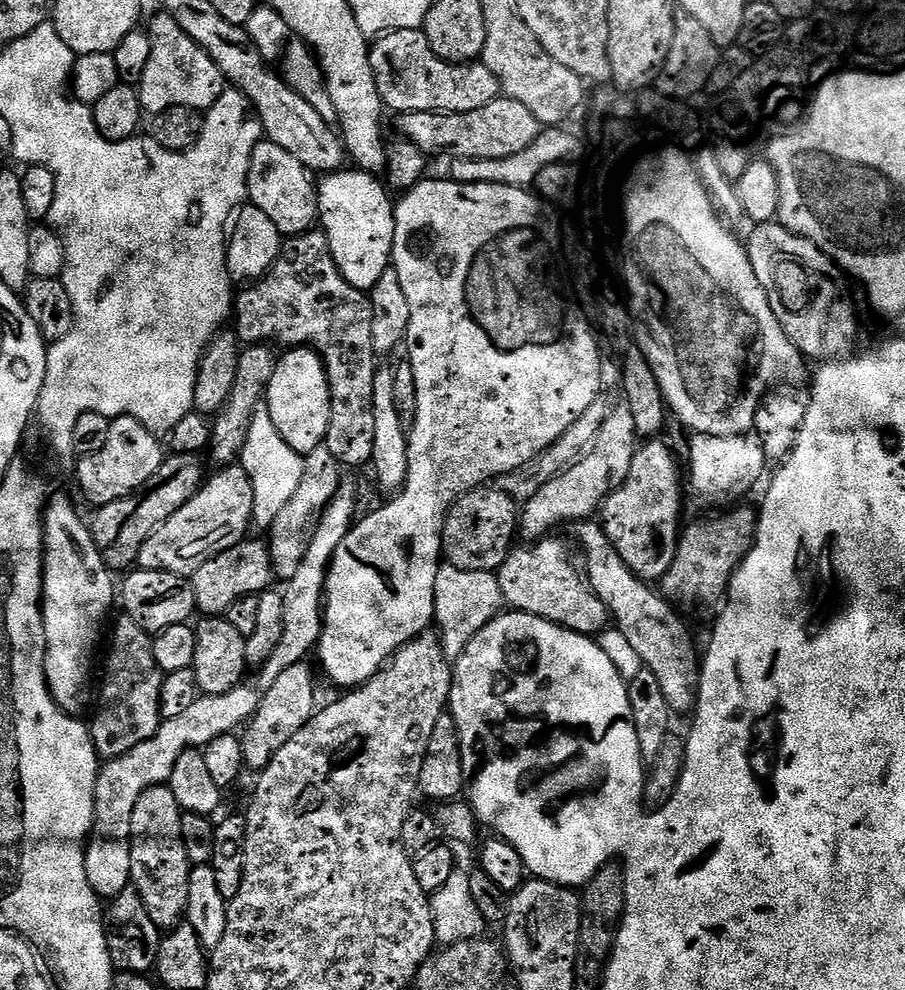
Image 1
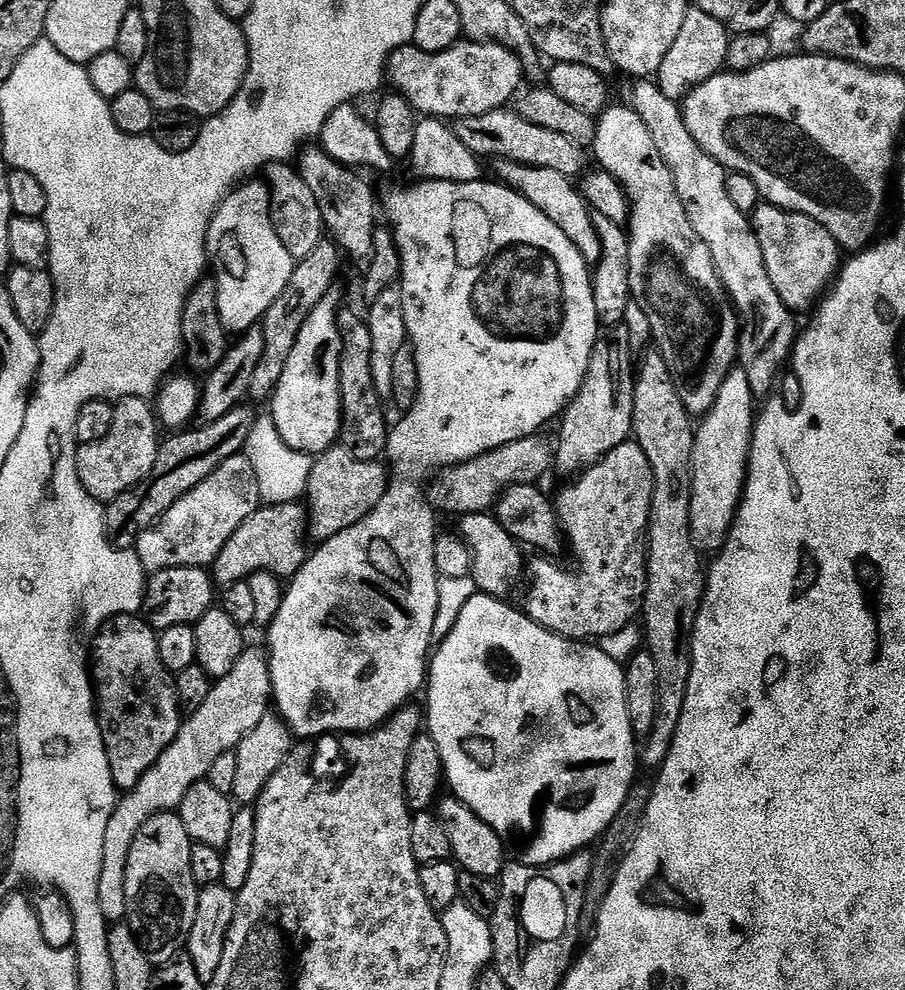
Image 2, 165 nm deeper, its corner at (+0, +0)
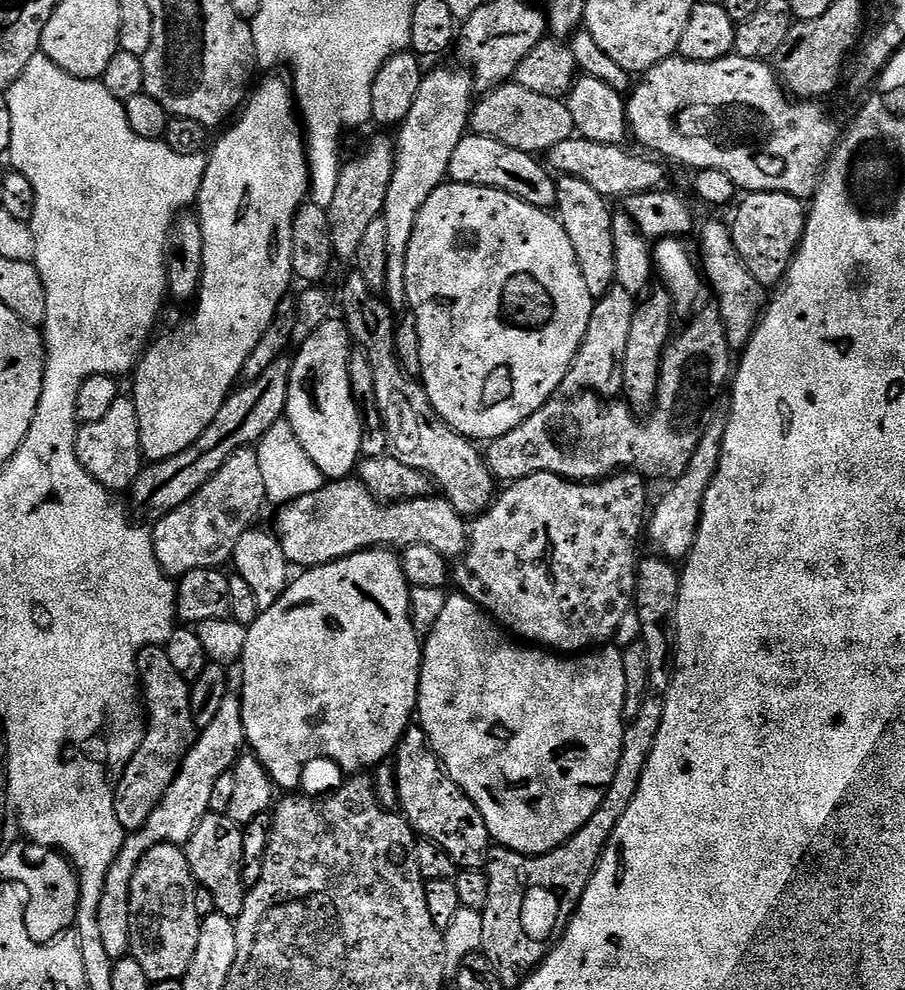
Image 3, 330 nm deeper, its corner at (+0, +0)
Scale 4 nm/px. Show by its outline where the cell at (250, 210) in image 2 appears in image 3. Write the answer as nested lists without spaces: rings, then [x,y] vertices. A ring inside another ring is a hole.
[[[272,76],[261,84],[259,81],[239,113],[240,121],[233,128],[225,127],[219,133],[220,141],[217,144],[215,141],[207,153],[208,165],[198,197],[204,243],[204,283],[194,301],[196,309],[181,328],[174,329],[160,341],[149,343],[134,369],[136,385],[130,392],[138,410],[140,450],[145,461],[174,458],[174,454],[182,454],[182,450],[202,438],[233,391],[232,383],[241,379],[246,358],[250,358],[254,346],[258,346],[262,334],[266,334],[276,316],[278,302],[289,295],[291,288],[288,287],[294,281],[292,220],[309,195],[310,173],[298,105],[289,81],[285,77],[284,80]]]

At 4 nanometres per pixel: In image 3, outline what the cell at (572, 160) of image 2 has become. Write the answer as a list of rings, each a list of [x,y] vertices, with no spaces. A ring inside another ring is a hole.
[[[575,134],[547,151],[546,164],[553,173],[560,176],[578,176],[590,182],[590,186],[594,186],[594,190],[598,190],[598,194],[605,198],[627,198],[635,192],[655,192],[663,185],[660,184],[664,180],[664,168],[659,164],[661,161],[648,156],[639,156],[624,144],[603,144]]]

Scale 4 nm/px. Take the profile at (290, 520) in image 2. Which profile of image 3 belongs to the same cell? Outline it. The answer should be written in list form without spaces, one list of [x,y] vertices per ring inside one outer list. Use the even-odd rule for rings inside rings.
[[[345,478],[325,482],[314,494],[302,494],[302,498],[291,500],[283,505],[276,516],[274,535],[280,540],[282,550],[286,554],[289,565],[297,569],[307,570],[323,564],[333,564],[344,556],[355,552],[364,552],[367,548],[406,549],[410,546],[434,546],[438,554],[449,558],[463,557],[468,551],[470,539],[469,521],[454,506],[445,500],[443,495],[419,496],[413,500],[385,502],[378,500],[376,495],[362,483],[359,478]]]

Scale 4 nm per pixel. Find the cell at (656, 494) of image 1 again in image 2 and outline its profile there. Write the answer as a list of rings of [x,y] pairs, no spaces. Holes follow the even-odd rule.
[[[629,442],[610,450],[610,454],[591,468],[585,468],[573,480],[576,481],[566,485],[554,503],[567,547],[572,547],[576,555],[577,576],[572,576],[570,569],[555,564],[552,558],[536,558],[540,560],[533,564],[531,561],[526,568],[528,597],[522,604],[522,611],[538,626],[562,638],[598,642],[610,634],[618,634],[618,630],[641,615],[648,585],[648,519],[654,494],[654,474],[646,454],[642,454],[642,446]]]

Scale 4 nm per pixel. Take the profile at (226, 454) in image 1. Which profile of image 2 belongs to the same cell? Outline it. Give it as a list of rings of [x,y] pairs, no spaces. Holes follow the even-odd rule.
[[[326,238],[305,260],[297,263],[296,269],[290,274],[290,282],[282,294],[270,306],[268,313],[264,315],[262,327],[266,338],[266,350],[262,352],[262,362],[258,362],[258,370],[254,370],[254,379],[250,381],[248,400],[271,401],[276,392],[278,382],[282,382],[282,370],[286,370],[286,362],[290,362],[290,353],[298,342],[298,334],[306,318],[316,312],[322,298],[330,290],[330,286],[337,283],[340,277],[340,260],[342,253],[339,244]]]

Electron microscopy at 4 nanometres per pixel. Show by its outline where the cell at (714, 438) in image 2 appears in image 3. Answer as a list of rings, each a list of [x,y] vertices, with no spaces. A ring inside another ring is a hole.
[[[713,426],[706,430],[702,442],[698,444],[698,450],[694,452],[694,458],[690,460],[690,466],[674,481],[669,487],[672,489],[657,504],[655,501],[654,507],[651,509],[650,536],[652,532],[653,538],[665,548],[663,551],[673,561],[683,561],[691,552],[696,541],[706,490],[718,470],[720,451],[724,442],[724,431],[725,429],[720,426]]]

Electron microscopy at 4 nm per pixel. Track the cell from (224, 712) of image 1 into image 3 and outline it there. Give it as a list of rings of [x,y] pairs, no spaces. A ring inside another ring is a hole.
[[[229,694],[226,702],[222,702],[222,710],[218,710],[214,722],[210,722],[210,726],[206,726],[197,735],[196,742],[180,764],[180,773],[165,794],[164,801],[156,807],[154,814],[150,814],[150,818],[137,832],[131,833],[125,839],[118,858],[112,863],[110,874],[106,876],[106,886],[98,907],[98,928],[109,960],[121,960],[129,955],[132,946],[130,884],[134,878],[134,870],[138,870],[138,862],[142,862],[144,855],[159,844],[187,845],[194,830],[198,830],[198,822],[202,822],[202,818],[212,807],[214,785],[218,783],[218,778],[236,767],[236,762],[245,748],[240,698],[239,695]]]

